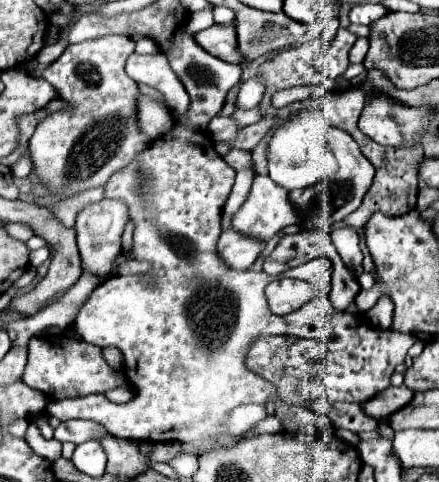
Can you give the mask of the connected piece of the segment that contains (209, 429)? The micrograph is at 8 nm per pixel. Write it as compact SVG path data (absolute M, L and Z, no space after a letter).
M132 54L126 62L126 72L130 76L138 76L136 80L138 82L144 82L148 84L150 88L156 88L162 98L164 98L164 106L170 110L172 118L176 120L174 128L170 128L164 136L156 138L146 150L142 150L128 166L116 170L110 180L104 184L104 196L108 198L116 198L116 200L124 200L126 206L128 206L128 212L130 212L130 220L134 222L134 254L138 260L148 260L152 262L152 270L150 270L150 286L142 286L138 276L118 276L108 278L104 284L100 284L90 296L88 300L78 308L78 314L74 318L74 324L66 330L72 330L76 334L80 334L86 342L92 342L96 346L116 346L122 350L124 354L124 374L126 378L134 384L136 388L136 394L130 402L126 404L113 404L110 402L104 394L90 394L90 396L80 396L80 398L66 398L66 400L56 400L56 402L50 402L46 406L46 412L56 416L60 422L64 420L72 420L72 418L82 418L82 420L94 420L98 422L100 426L104 426L110 434L118 436L118 438L126 438L126 440L150 440L150 442L190 442L194 446L202 446L204 450L212 450L212 448L220 448L220 446L210 446L210 440L214 436L228 436L224 430L222 430L222 422L226 418L226 414L238 406L238 404L248 404L248 402L262 402L266 404L270 398L276 396L276 388L264 380L262 376L250 372L246 366L244 366L244 356L248 352L248 346L258 338L258 336L272 336L272 334L292 334L292 336L300 336L300 338L314 338L314 340L320 340L326 344L326 360L324 360L324 372L322 372L322 382L326 384L326 394L328 394L328 400L330 402L364 402L368 398L372 398L374 394L382 392L386 386L390 386L390 376L394 372L394 368L398 364L404 362L408 350L418 342L414 336L402 336L402 334L394 334L390 330L380 330L380 328L374 328L364 316L352 316L352 314L346 314L346 312L334 312L332 310L332 304L328 300L328 294L330 294L330 262L328 260L320 260L320 266L324 266L324 286L320 288L320 296L314 296L310 302L306 302L301 308L298 308L296 312L290 312L286 316L276 316L270 312L268 308L268 302L266 302L266 296L264 296L264 288L266 284L272 280L272 276L268 276L266 272L250 272L250 270L244 270L244 272L234 272L230 268L226 268L222 264L222 260L218 258L216 254L216 242L218 242L218 236L220 236L220 214L222 214L222 206L224 202L228 200L228 194L230 194L230 188L234 184L234 178L236 178L236 172L234 168L230 168L224 158L220 158L216 152L214 152L214 146L212 146L212 140L208 138L208 134L205 132L198 132L198 130L192 130L188 126L188 118L186 118L186 110L188 110L188 92L184 90L184 84L180 82L180 78L174 74L174 70L170 68L170 62L166 58L166 54L154 54L154 56L140 56L140 54Z

